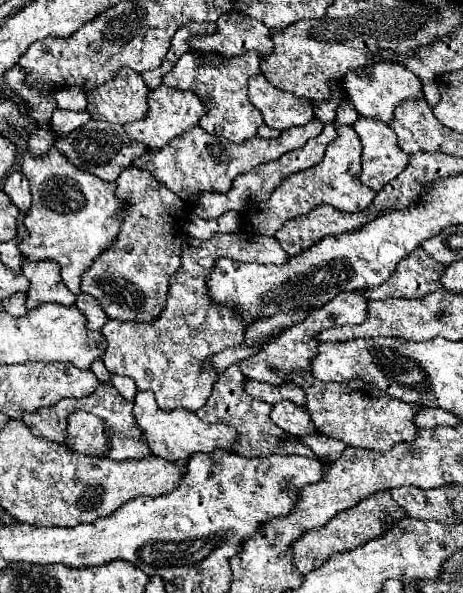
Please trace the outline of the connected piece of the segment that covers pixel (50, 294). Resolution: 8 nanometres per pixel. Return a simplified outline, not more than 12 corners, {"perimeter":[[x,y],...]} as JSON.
{"perimeter":[[24,261],[28,309],[40,303],[74,305],[52,261]]}

